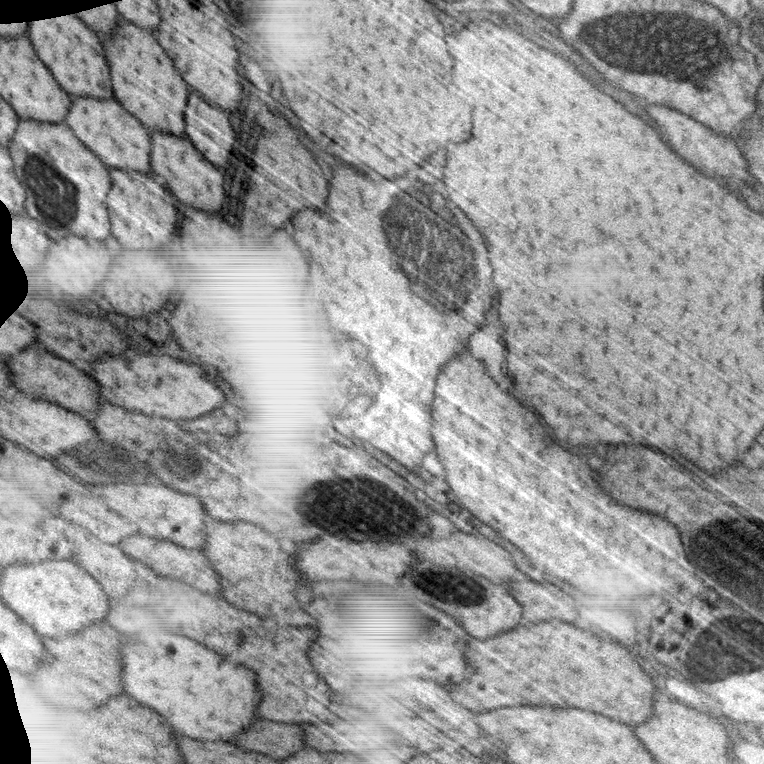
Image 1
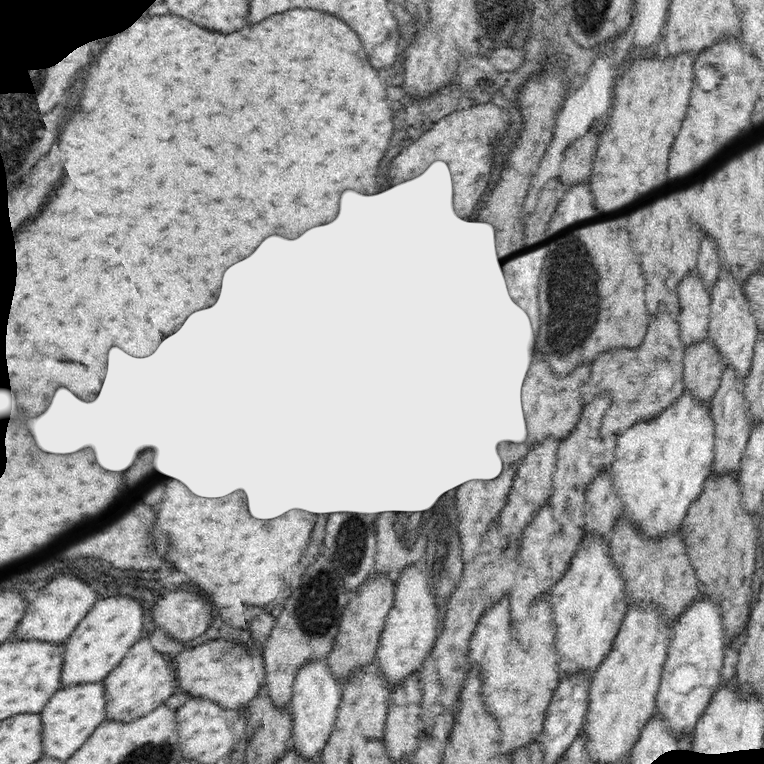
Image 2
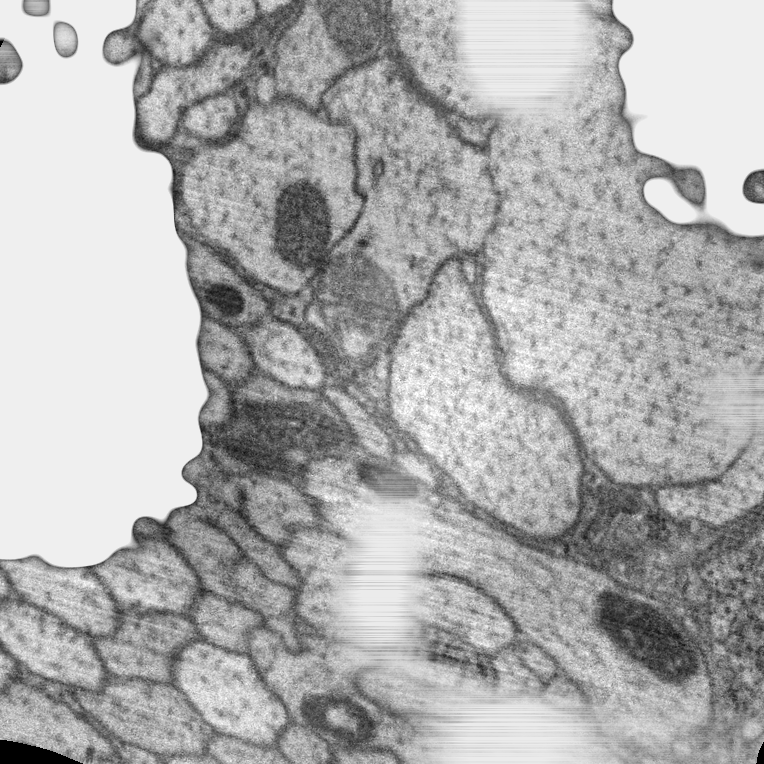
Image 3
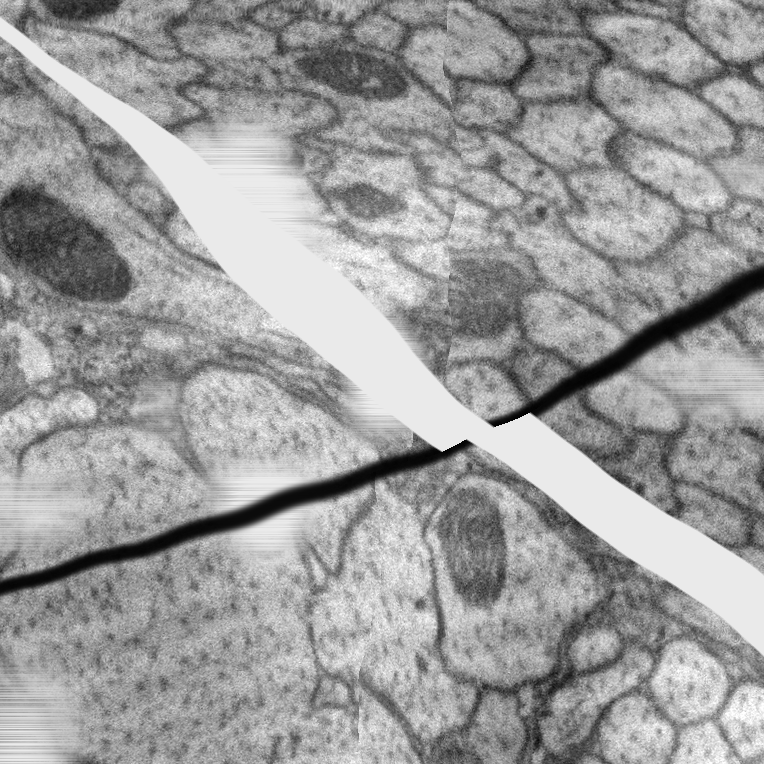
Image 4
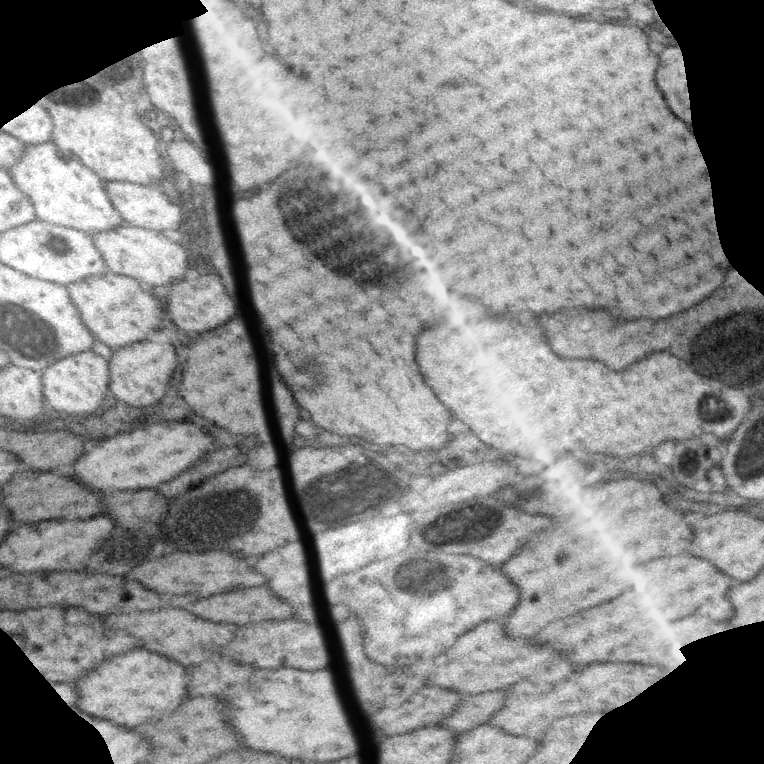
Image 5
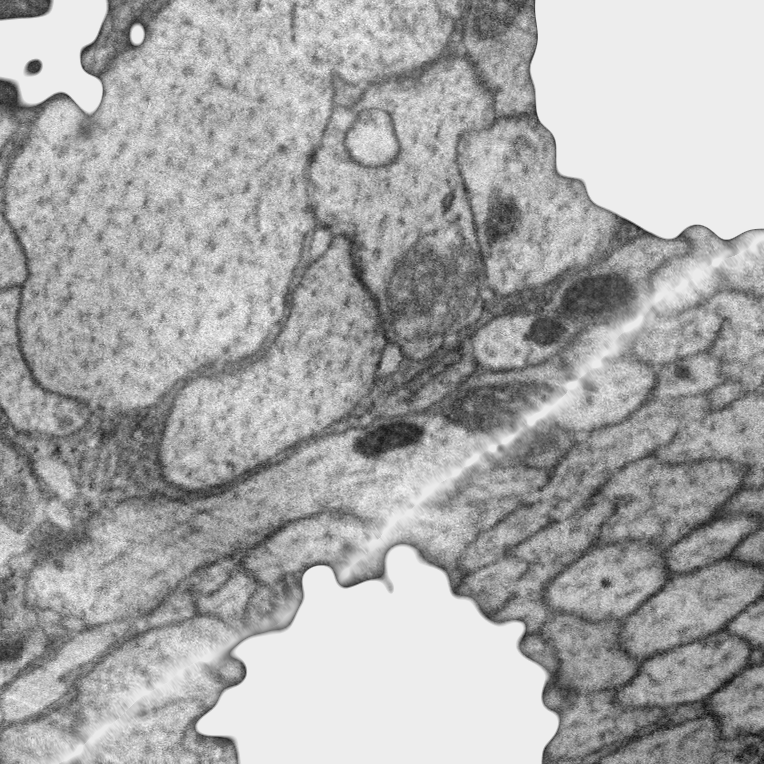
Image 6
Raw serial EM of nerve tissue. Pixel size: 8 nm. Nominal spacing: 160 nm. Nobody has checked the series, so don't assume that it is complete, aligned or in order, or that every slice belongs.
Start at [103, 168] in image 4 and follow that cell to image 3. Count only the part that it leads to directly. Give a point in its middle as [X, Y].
[562, 692]

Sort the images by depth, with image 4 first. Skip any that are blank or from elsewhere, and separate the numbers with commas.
4, 3, 6, 2, 1, 5

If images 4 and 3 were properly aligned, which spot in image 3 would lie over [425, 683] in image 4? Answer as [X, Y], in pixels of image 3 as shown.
[375, 94]

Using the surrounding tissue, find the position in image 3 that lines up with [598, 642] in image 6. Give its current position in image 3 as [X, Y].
[108, 612]

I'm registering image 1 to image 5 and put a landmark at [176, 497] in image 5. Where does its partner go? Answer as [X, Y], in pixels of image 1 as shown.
[131, 425]

